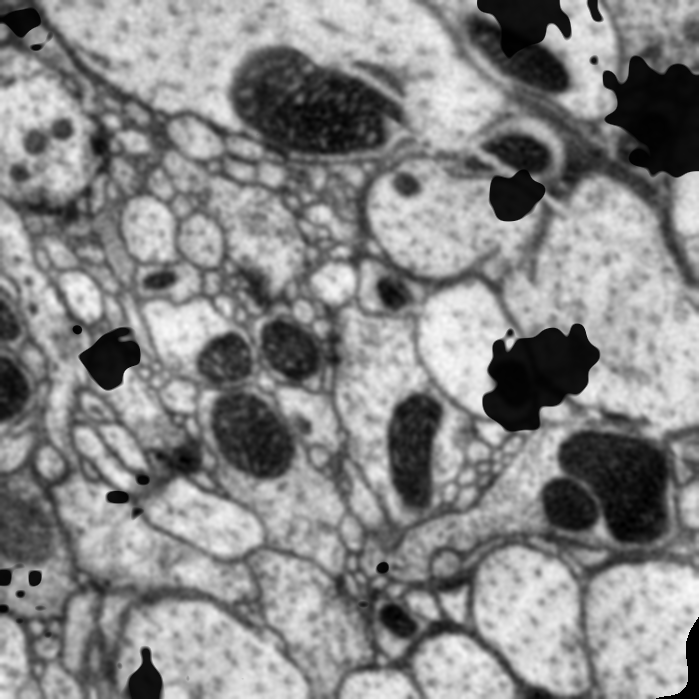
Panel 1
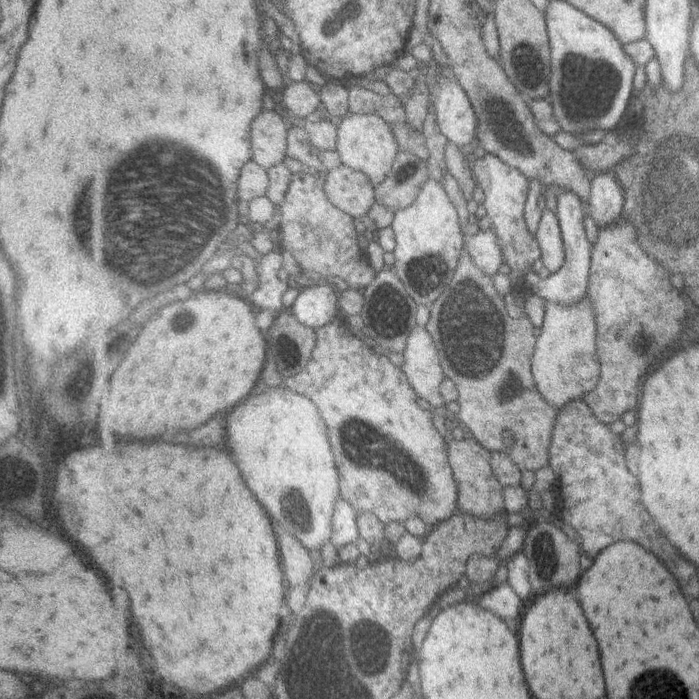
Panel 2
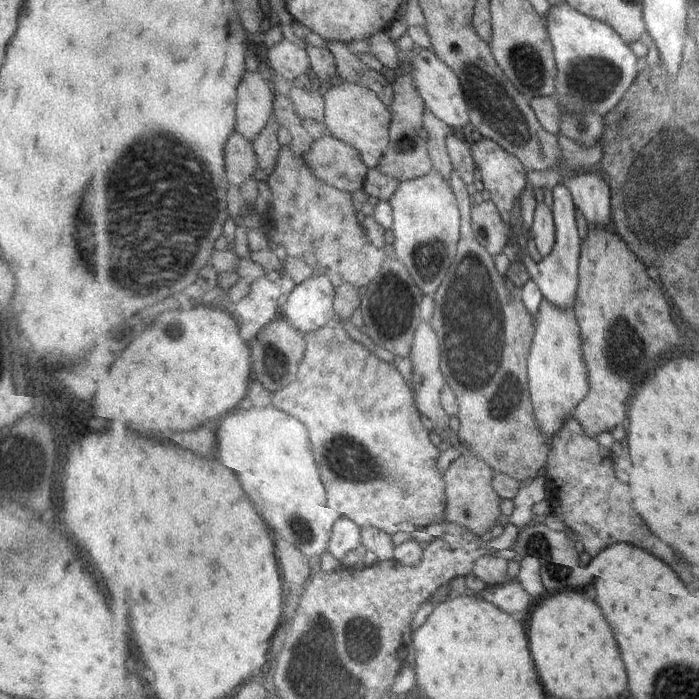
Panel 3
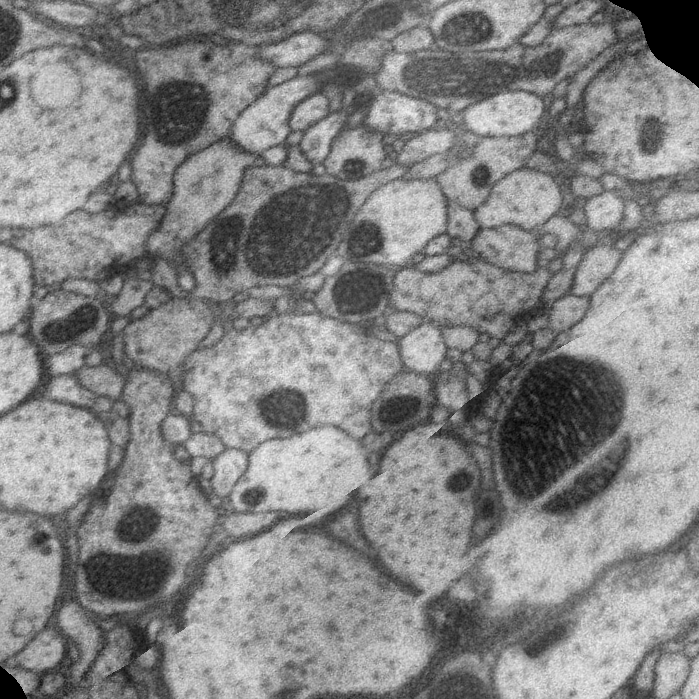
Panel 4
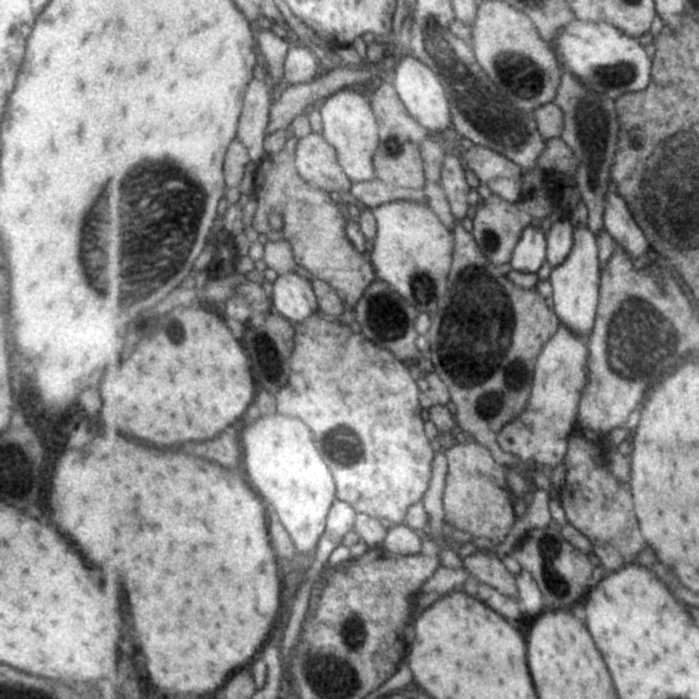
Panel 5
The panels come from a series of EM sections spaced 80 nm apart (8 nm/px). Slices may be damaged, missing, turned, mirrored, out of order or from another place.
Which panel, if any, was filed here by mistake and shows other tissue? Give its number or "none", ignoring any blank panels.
none

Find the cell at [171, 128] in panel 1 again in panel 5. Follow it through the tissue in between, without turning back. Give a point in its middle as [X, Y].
[255, 119]

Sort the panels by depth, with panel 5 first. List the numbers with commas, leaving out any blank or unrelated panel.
5, 4, 3, 2, 1

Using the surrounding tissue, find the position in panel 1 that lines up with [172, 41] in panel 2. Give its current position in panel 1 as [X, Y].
[163, 17]

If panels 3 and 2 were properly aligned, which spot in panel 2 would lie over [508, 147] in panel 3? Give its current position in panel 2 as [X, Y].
[510, 160]

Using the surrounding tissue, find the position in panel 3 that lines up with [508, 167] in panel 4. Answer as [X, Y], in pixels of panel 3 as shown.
[391, 113]

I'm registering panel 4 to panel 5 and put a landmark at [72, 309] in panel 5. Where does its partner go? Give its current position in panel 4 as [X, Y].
[548, 550]

